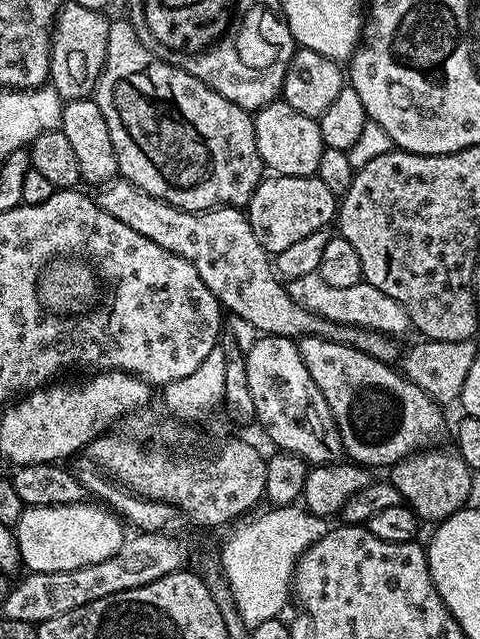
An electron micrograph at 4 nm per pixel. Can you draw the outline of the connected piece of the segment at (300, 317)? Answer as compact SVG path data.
M116 176L111 181L102 183L96 190L99 190L94 191L93 194L96 204L105 212L109 212L109 216L113 216L113 220L121 220L121 224L133 228L133 232L141 232L141 236L153 240L153 244L189 260L189 264L193 264L193 268L197 268L197 276L201 276L201 280L205 280L205 288L209 288L209 292L213 292L220 307L228 315L253 324L260 335L272 334L298 340L312 334L325 340L343 342L346 346L356 346L362 354L368 354L371 358L376 358L378 362L391 364L400 357L401 350L400 347L395 347L396 339L394 337L378 334L376 330L361 330L357 326L342 326L336 322L330 322L320 314L315 314L309 308L297 304L288 292L286 285L277 277L272 263L263 262L263 258L268 257L267 250L261 248L257 236L253 236L251 222L240 207L214 206L211 210L178 210L176 206L170 206L168 202L149 196L144 190L138 190L133 183L122 176Z

